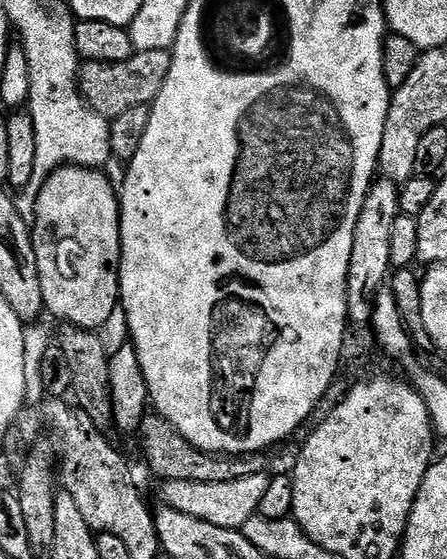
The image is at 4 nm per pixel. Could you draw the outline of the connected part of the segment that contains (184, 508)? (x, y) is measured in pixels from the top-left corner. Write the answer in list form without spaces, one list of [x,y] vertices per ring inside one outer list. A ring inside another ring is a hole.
[[[267,472],[246,475],[246,479],[234,479],[231,483],[165,481],[159,486],[161,497],[159,500],[174,511],[182,511],[182,515],[194,515],[194,519],[214,523],[214,527],[240,531],[249,519],[259,514],[260,504],[266,495],[266,487],[270,487],[271,482],[272,477]]]

